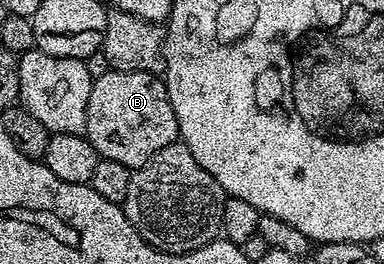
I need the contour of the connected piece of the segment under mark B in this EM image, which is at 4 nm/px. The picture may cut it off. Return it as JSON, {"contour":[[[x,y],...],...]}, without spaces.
{"contour":[[[112,68],[106,71],[106,74],[98,73],[94,77],[91,100],[87,100],[87,128],[84,137],[88,138],[101,158],[115,160],[118,164],[130,168],[145,166],[160,150],[179,138],[175,108],[171,108],[165,83],[158,75],[147,72],[123,72]]]}

